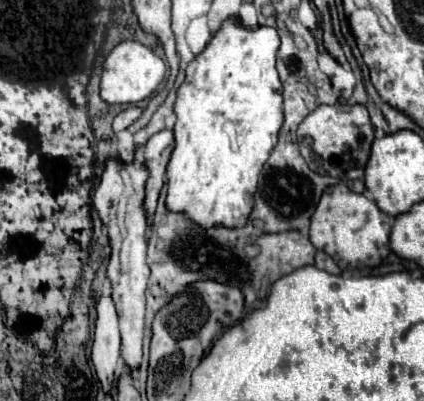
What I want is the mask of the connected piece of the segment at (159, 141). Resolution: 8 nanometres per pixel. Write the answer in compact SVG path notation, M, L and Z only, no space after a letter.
M163 129L155 133L143 147L143 159L149 169L149 179L147 179L147 197L145 197L145 209L149 215L153 215L159 191L165 181L165 167L169 163L171 151L173 151L173 131Z

